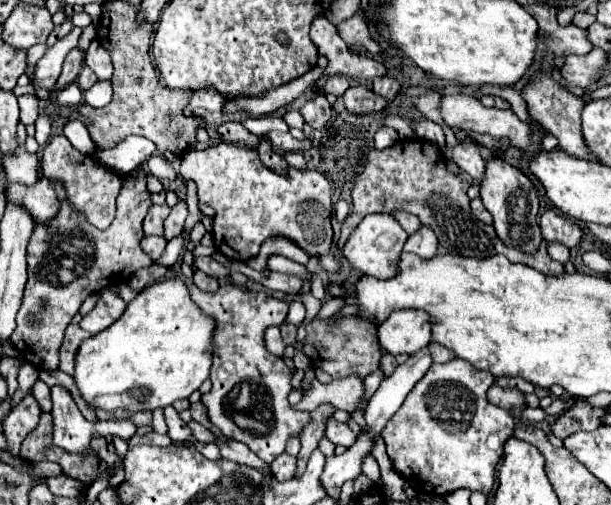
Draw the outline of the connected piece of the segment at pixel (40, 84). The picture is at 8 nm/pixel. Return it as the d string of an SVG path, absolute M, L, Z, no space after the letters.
M74 27L66 37L58 39L58 43L46 51L46 55L38 61L38 65L34 69L34 77L30 83L32 87L46 89L46 91L54 89L54 85L60 77L60 71L62 71L62 63L64 63L68 51L78 45L80 33L82 33L82 29Z

